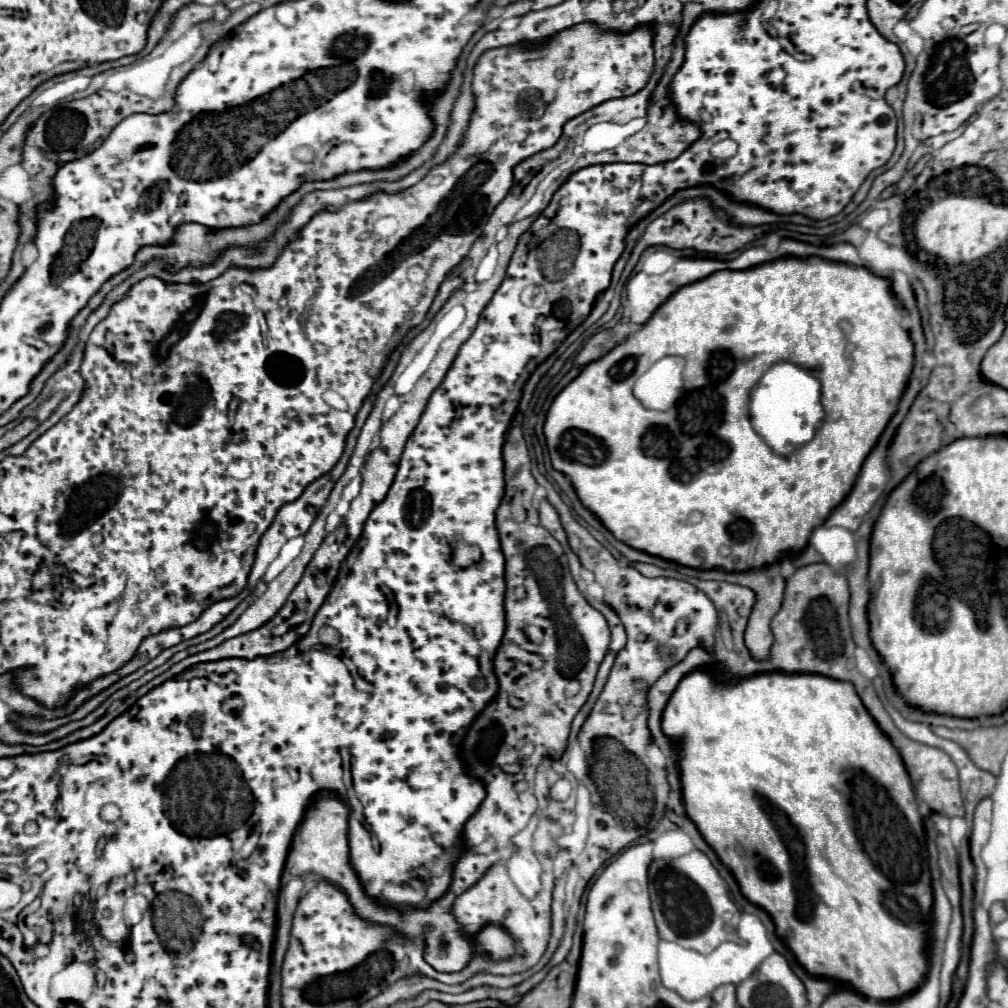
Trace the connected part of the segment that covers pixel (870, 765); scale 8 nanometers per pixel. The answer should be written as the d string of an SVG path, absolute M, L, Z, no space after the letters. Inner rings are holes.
M693 671L681 679L663 711L663 733L675 739L679 747L683 747L681 787L683 805L689 819L697 825L699 833L713 847L723 865L733 871L741 893L771 915L775 933L785 939L797 961L811 975L821 975L823 979L845 983L867 999L901 999L901 995L917 991L917 987L921 987L921 983L925 981L925 971L929 971L929 959L925 959L925 943L929 943L933 929L933 887L929 863L907 861L917 859L919 849L925 847L925 833L921 829L923 819L917 811L915 791L899 751L891 745L887 735L883 735L875 719L867 713L855 693L855 687L845 681L811 673L763 673L725 683L707 671Z

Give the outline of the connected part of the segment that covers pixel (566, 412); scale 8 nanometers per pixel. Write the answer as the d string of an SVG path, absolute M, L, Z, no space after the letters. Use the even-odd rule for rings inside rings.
M785 257L785 259L763 263L753 269L745 269L745 271L717 271L701 281L695 281L695 283L685 285L679 291L675 291L651 315L651 319L639 331L629 335L623 343L615 345L601 359L595 359L589 365L585 365L585 369L553 399L553 403L547 411L545 429L543 429L551 463L557 471L565 473L571 479L581 503L601 519L601 523L615 535L615 539L631 545L633 549L639 549L649 555L655 555L655 557L661 557L667 561L675 561L679 565L693 567L693 569L723 567L729 571L747 571L747 569L759 569L765 565L773 565L775 561L779 561L779 557L783 553L805 549L809 543L809 535L819 525L825 523L825 519L831 515L831 511L839 503L843 503L843 499L849 495L849 491L857 479L857 473L859 473L865 457L871 453L879 435L887 427L889 419L895 415L899 399L905 391L905 385L907 385L911 369L913 369L913 341L909 339L909 333L901 327L901 317L903 317L903 311L901 311L895 295L891 293L889 281L873 275L865 267L825 261L819 257L809 257L809 259ZM665 355L681 355L687 361L681 413L677 409L669 409L665 413L645 411L641 407L641 403L637 403L637 399L631 395L631 387L633 387L635 379L639 379L649 369L649 365L653 365L657 359L661 359ZM723 545L731 547L731 553L725 557L719 555L719 547L723 547Z

